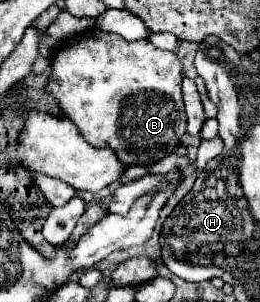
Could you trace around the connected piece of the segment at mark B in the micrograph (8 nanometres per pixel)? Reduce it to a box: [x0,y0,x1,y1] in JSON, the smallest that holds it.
[48,32,186,166]

